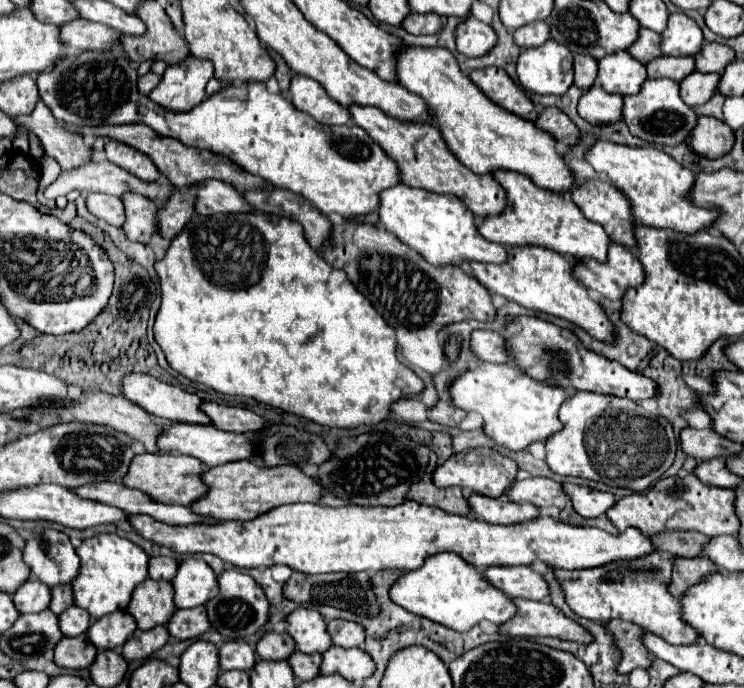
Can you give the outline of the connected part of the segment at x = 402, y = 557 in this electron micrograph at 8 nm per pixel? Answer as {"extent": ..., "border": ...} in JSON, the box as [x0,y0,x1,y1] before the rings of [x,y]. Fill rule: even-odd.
{"extent":[127,500,655,574],"border":[[[405,500],[399,506],[341,506],[341,508],[329,508],[321,504],[311,502],[297,502],[297,504],[285,504],[277,506],[263,516],[257,516],[255,520],[227,520],[227,522],[211,522],[211,524],[187,524],[187,526],[167,526],[165,522],[159,522],[151,516],[143,514],[131,514],[127,516],[129,524],[135,528],[139,536],[145,540],[151,540],[159,546],[167,546],[173,552],[179,554],[197,554],[197,552],[211,552],[219,556],[221,560],[237,566],[237,568],[259,568],[259,566],[275,566],[285,564],[291,570],[303,572],[303,574],[321,574],[330,572],[344,572],[347,574],[366,571],[370,574],[385,568],[399,568],[399,570],[415,570],[423,564],[423,560],[431,554],[439,552],[455,552],[465,562],[477,568],[489,568],[489,566],[515,566],[515,564],[531,564],[533,560],[541,560],[553,568],[593,568],[603,566],[607,562],[615,560],[635,560],[643,558],[651,552],[655,552],[655,544],[641,532],[629,526],[625,532],[613,536],[609,532],[603,532],[599,528],[591,526],[571,526],[561,520],[555,520],[553,516],[539,516],[529,522],[519,522],[511,526],[495,526],[489,522],[473,520],[469,516],[457,516],[447,514],[439,508],[423,506],[413,500]]]}

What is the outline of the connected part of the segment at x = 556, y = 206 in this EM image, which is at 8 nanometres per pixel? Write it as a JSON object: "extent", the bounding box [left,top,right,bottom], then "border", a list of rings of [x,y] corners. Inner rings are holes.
{"extent":[477,170,609,262],"border":[[[497,170],[493,178],[503,186],[507,194],[507,202],[501,214],[481,218],[481,222],[477,224],[477,230],[483,238],[503,244],[507,248],[517,244],[543,246],[559,254],[571,254],[575,260],[595,258],[603,262],[607,258],[609,236],[599,224],[583,216],[583,212],[575,206],[569,194],[539,188],[525,174],[511,172],[511,170]]]}

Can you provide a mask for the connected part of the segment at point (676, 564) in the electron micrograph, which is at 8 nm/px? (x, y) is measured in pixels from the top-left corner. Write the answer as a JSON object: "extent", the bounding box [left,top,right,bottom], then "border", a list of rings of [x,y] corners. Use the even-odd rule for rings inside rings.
{"extent":[669,556,717,598],"border":[[[673,556],[671,562],[673,562],[673,578],[669,584],[669,592],[675,598],[679,598],[685,592],[685,588],[697,584],[703,574],[717,570],[717,566],[705,556],[695,556],[695,558]]]}

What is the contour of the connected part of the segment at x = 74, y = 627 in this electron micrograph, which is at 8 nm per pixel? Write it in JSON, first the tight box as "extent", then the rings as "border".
{"extent":[59,606,91,636],"border":[[[79,606],[67,608],[67,612],[59,614],[59,626],[63,636],[81,636],[91,626],[91,616],[87,610]]]}

